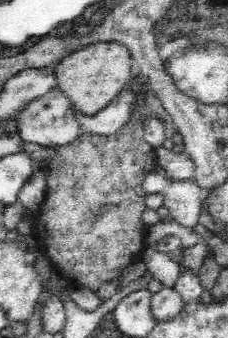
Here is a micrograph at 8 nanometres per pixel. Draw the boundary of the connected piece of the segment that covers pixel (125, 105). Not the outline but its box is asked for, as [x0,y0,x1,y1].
[73,87,136,136]

